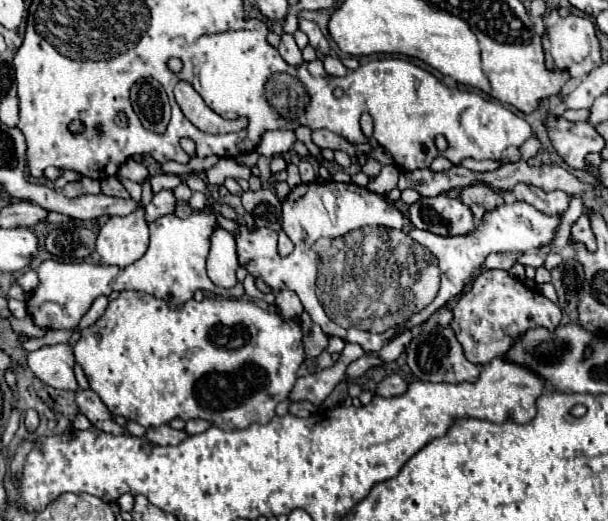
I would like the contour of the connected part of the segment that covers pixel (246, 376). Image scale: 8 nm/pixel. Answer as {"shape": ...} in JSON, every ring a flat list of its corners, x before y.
{"shape":[[121,291,121,295,115,301,109,301,103,317,97,319,91,327,81,331,81,337,75,343,73,353,75,353,75,363,81,365,91,389,101,397,101,401,107,405,107,409,113,415,123,415,131,421,137,421,139,425,145,425,145,427,159,427,159,425,169,423,175,417,181,417,185,421,187,419,207,419,221,429,227,429,227,427,245,429,253,423,265,425,265,423,269,423,269,419,273,419,277,403,287,399,287,395,293,389,293,383,297,379,295,373,297,373,299,365,303,363,303,359,301,359,301,327,299,327,299,321,295,321,295,319,285,321,285,319,281,319,281,315,269,313,247,299,223,299,223,297,203,299,201,303,191,299,189,303,185,303,185,307,181,311,173,311,167,307,167,303,161,303,161,299,157,299,153,295,139,293,139,291]]}

